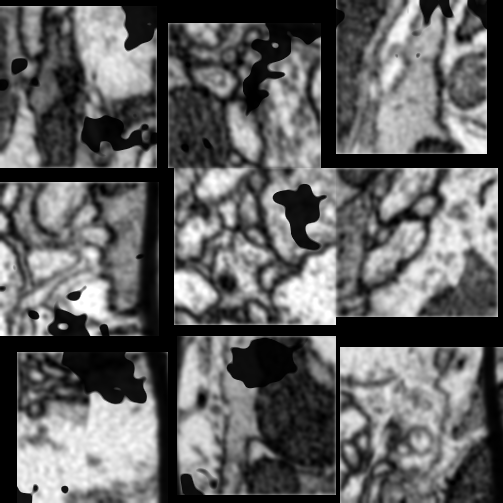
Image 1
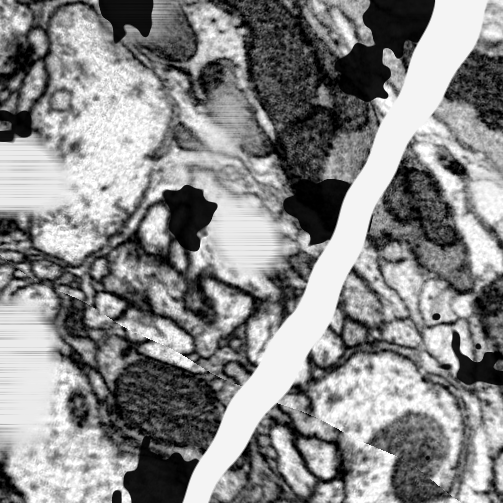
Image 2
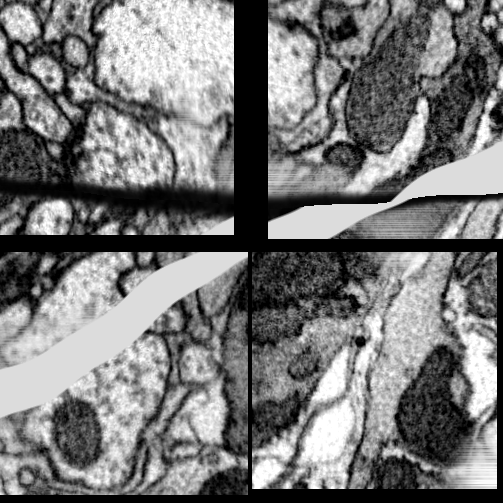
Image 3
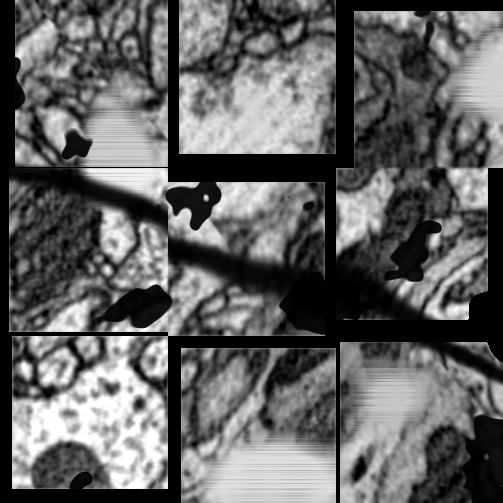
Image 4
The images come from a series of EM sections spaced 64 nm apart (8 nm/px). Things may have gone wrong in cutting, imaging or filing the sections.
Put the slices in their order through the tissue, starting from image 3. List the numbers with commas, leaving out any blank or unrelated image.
3, 1, 4, 2

